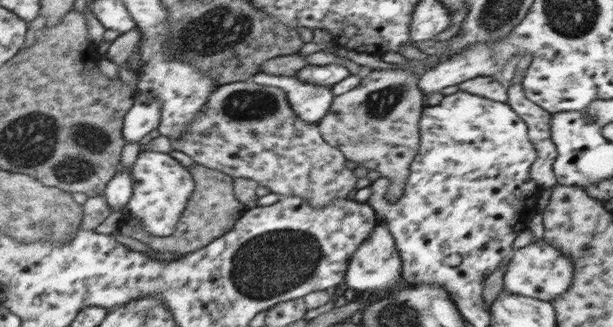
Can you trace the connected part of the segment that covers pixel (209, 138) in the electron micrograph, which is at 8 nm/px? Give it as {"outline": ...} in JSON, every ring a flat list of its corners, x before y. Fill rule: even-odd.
{"outline":[[251,81,217,86,208,95,203,111,192,119,184,134,181,139,170,141,170,147,192,158,194,163,203,164,233,178,252,179,280,197,301,196,313,207,345,198,358,179,351,170,343,167,345,159,342,152,325,144,319,124,301,121,288,103,284,91,277,87,262,86]]}

